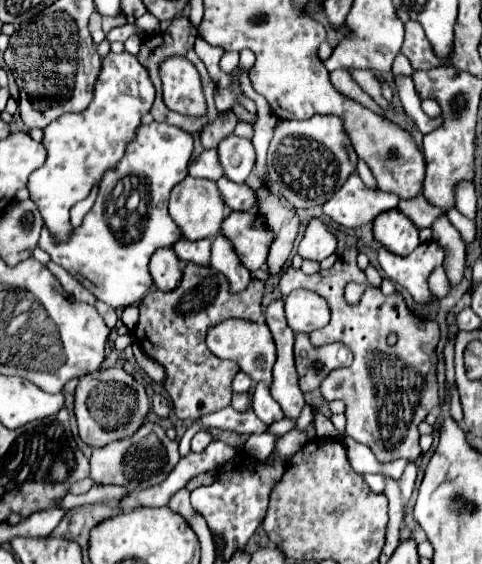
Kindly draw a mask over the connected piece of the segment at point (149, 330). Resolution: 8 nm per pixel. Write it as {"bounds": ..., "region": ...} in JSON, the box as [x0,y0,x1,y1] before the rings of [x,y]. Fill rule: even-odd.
{"bounds":[134,264,264,420],"region":[[[186,264],[182,282],[176,290],[170,294],[154,290],[142,298],[138,306],[140,322],[134,328],[134,336],[140,348],[164,368],[166,380],[162,384],[168,392],[174,414],[180,420],[196,420],[204,414],[230,406],[230,384],[240,368],[236,362],[220,360],[208,350],[206,332],[228,318],[258,322],[262,318],[262,296],[264,284],[260,280],[252,280],[252,286],[248,286],[244,294],[228,294],[228,282],[222,274],[216,274],[210,266]]]}

